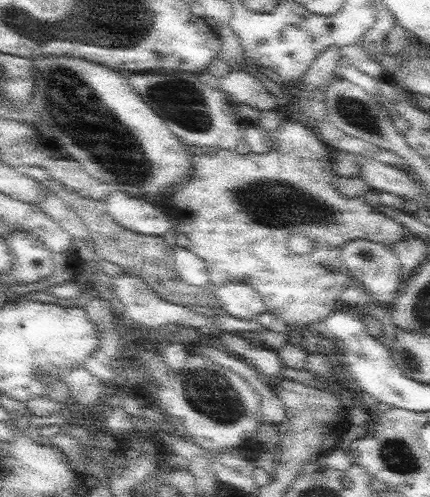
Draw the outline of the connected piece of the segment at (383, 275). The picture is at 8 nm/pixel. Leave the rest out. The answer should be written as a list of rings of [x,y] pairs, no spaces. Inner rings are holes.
[[[357,239],[345,245],[342,259],[351,272],[351,276],[358,280],[366,293],[378,304],[393,304],[401,292],[404,280],[402,279],[401,260],[392,246],[383,246],[378,242]]]

